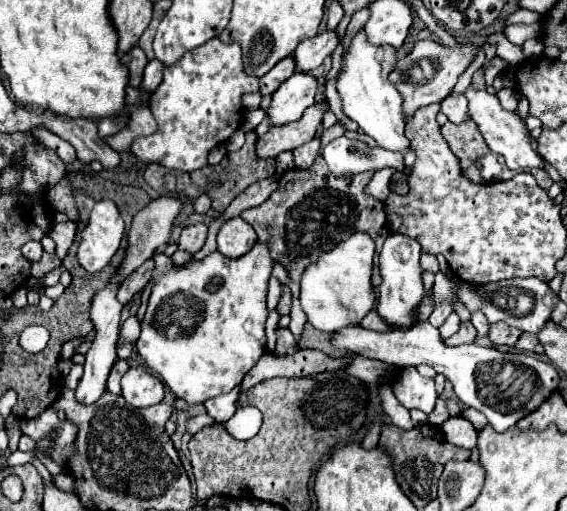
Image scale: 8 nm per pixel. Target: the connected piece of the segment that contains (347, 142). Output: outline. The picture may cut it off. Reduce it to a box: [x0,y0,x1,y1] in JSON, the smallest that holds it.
[322,137,404,177]

